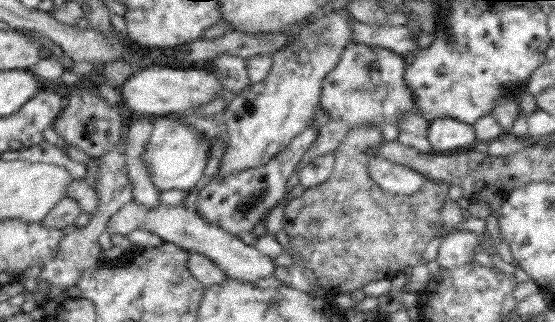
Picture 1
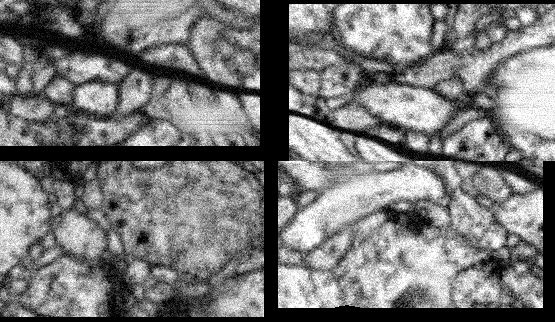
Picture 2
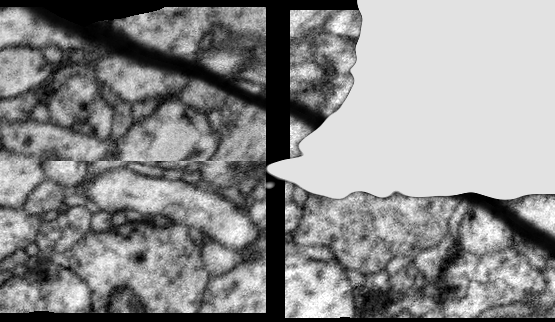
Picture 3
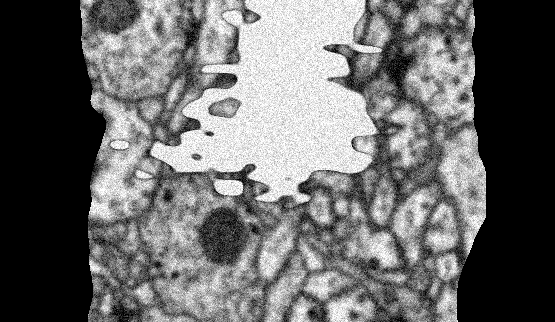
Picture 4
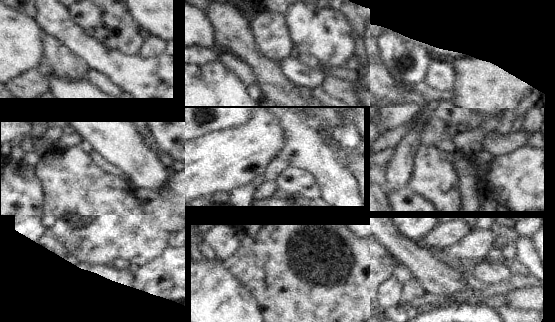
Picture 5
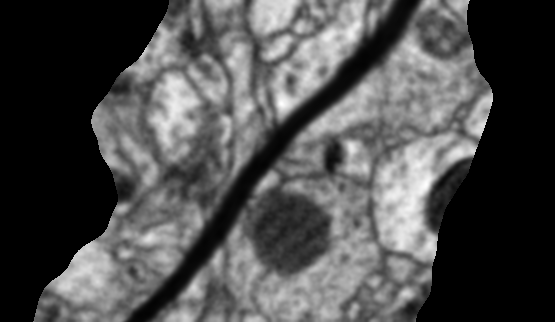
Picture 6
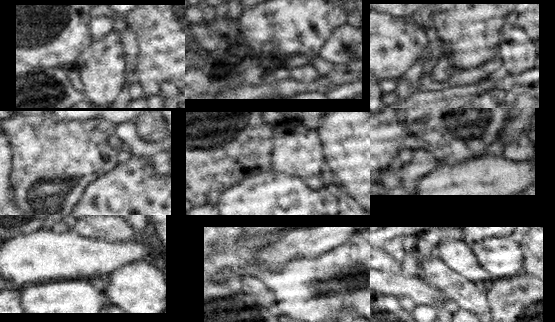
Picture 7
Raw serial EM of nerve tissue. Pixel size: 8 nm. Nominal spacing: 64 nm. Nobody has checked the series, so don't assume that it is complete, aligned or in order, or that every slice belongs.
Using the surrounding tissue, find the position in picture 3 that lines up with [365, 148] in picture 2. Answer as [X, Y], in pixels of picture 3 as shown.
[200, 147]

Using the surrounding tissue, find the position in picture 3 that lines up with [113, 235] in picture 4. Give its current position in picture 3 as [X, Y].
[368, 301]

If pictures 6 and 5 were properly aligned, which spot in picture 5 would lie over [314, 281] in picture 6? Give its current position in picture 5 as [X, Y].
[336, 308]

